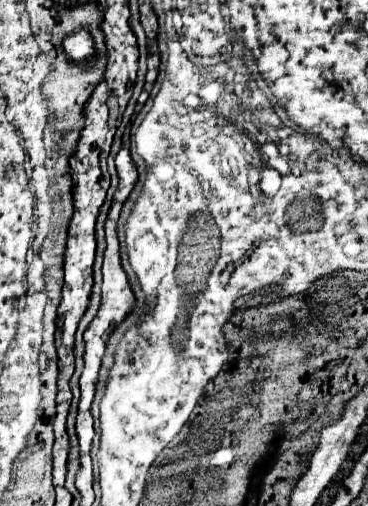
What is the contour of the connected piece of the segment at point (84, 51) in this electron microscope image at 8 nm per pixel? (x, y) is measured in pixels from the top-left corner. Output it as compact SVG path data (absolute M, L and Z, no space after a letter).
M79 30L73 36L67 36L65 42L65 52L71 56L71 60L89 60L93 58L93 44L91 44L91 34L87 30Z

